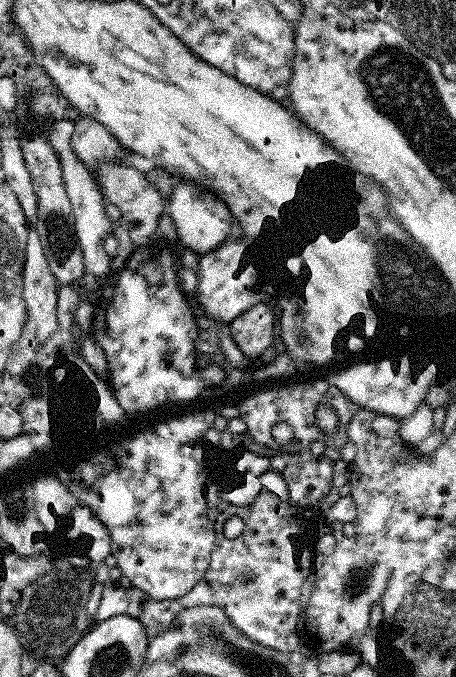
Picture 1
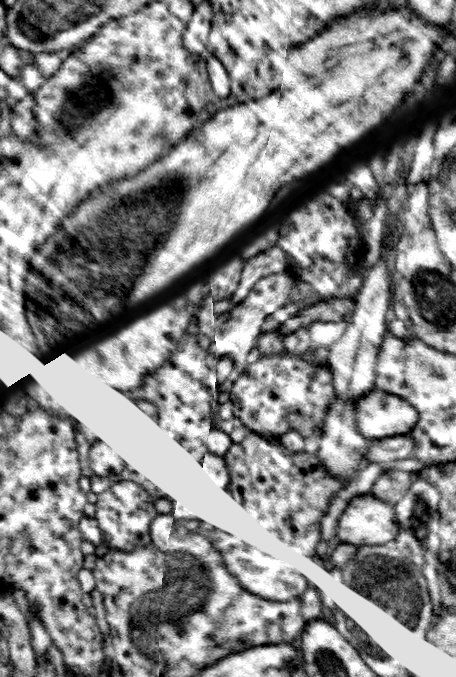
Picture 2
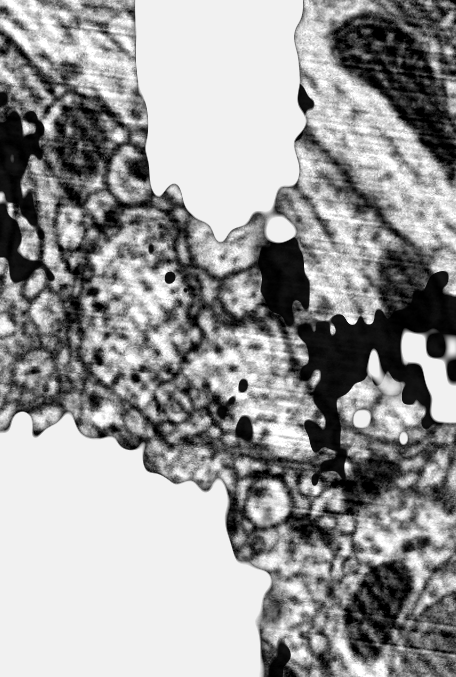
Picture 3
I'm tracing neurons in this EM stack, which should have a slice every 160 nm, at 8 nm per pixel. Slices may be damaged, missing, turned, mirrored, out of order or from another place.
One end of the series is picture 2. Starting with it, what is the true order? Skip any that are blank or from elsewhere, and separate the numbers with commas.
2, 1, 3

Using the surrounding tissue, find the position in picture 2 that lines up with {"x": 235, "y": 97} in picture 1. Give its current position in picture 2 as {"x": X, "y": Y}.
{"x": 259, "y": 110}

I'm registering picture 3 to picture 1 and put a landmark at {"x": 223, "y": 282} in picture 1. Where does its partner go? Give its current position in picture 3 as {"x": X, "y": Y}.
{"x": 205, "y": 258}

